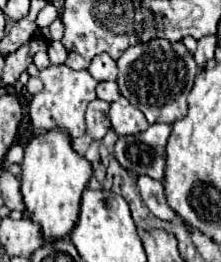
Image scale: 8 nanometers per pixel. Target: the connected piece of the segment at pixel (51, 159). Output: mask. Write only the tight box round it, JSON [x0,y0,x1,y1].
[21,128,93,238]

